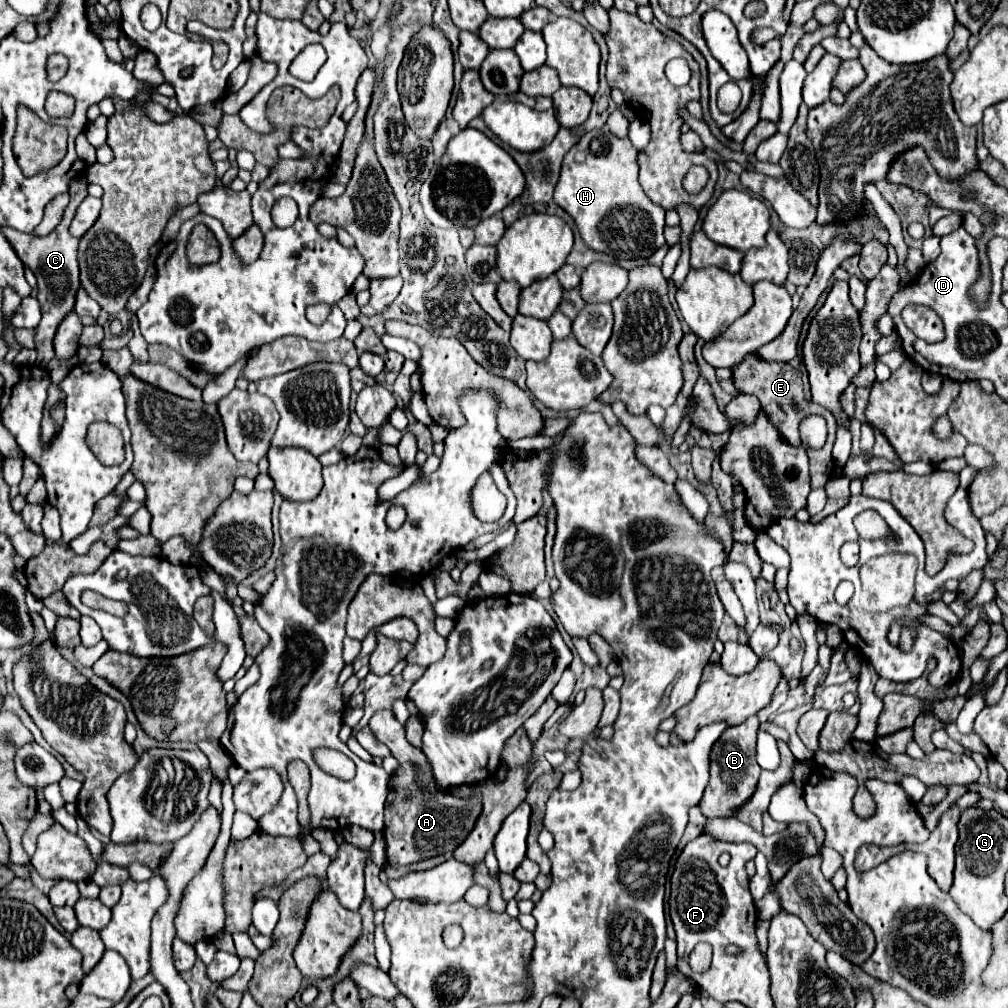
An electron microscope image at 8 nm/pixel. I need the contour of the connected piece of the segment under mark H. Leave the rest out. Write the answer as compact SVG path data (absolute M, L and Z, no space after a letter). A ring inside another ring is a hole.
M608 129L588 131L564 157L560 181L554 191L554 201L576 221L576 227L584 243L594 249L612 255L614 259L642 259L650 257L666 241L662 235L664 229L664 209L652 203L638 183L638 149L630 143L628 137L620 139ZM574 155L586 155L584 161L578 161Z

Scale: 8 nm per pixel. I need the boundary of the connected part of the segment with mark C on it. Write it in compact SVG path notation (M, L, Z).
M84 177L71 181L69 184L69 196L70 201L66 211L64 211L64 219L62 223L46 237L36 237L36 235L26 235L26 233L20 233L16 229L8 229L8 227L2 227L2 233L8 237L8 241L12 243L12 247L16 249L18 257L24 261L26 267L30 267L38 279L38 295L36 299L40 301L42 305L42 321L40 325L36 327L36 351L38 351L38 359L36 359L36 365L40 367L46 367L48 361L54 357L54 347L52 347L52 339L54 339L54 333L60 325L60 321L74 309L74 303L76 303L76 289L80 289L80 279L78 279L78 259L76 259L76 253L78 253L78 239L70 235L68 227L74 219L74 213L78 209L78 205L82 203L82 199L88 195L86 191L88 187L88 181Z

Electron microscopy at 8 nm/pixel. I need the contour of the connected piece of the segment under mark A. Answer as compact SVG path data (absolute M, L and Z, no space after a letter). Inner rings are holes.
M378 711L370 719L370 729L376 739L382 741L398 759L398 781L388 783L390 791L386 801L384 839L388 863L394 867L406 867L446 851L454 851L468 837L480 817L480 787L472 787L470 799L454 799L440 789L426 755L406 741L404 727L394 719L392 711Z

